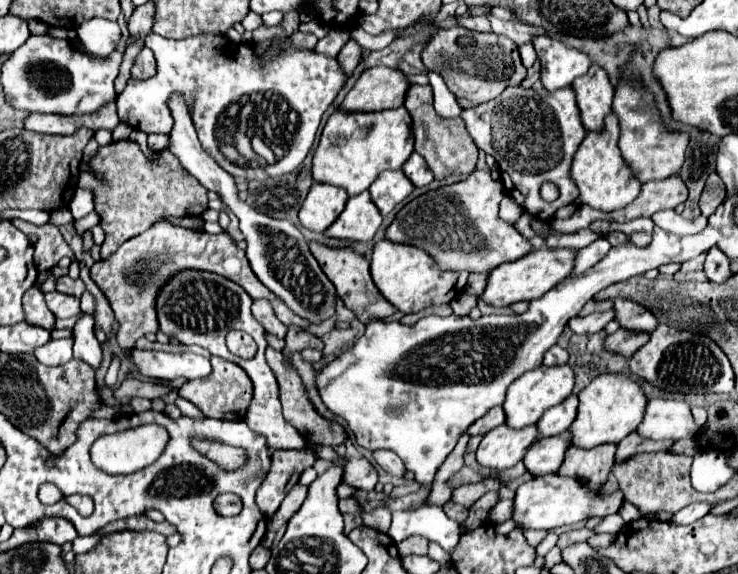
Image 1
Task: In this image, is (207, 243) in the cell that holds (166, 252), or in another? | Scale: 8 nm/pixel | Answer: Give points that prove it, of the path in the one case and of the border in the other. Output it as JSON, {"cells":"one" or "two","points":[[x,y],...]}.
{"cells":"one","points":[[186,238]]}

